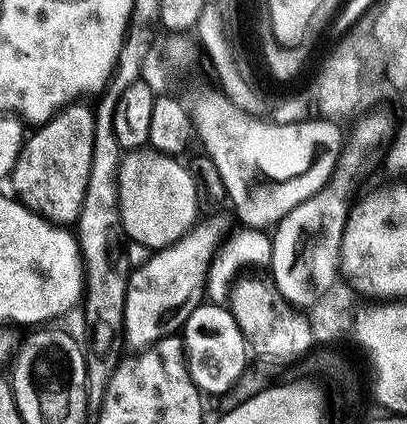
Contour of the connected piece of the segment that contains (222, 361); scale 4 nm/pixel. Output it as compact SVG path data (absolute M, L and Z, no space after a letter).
M202 304L191 312L191 316L187 316L183 327L183 345L189 375L205 396L220 396L228 392L247 365L247 345L243 332L231 310L221 304Z

